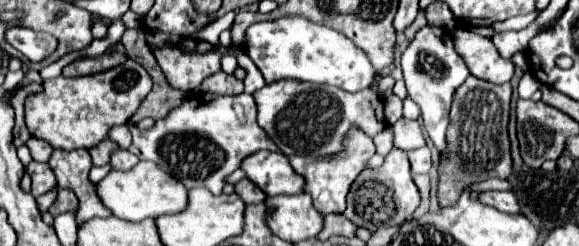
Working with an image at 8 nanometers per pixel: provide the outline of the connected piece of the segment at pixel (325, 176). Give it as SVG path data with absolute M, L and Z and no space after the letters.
M352 127L352 131L348 131L348 135L344 135L344 151L340 151L340 155L330 155L328 159L312 159L304 165L294 165L294 169L306 177L308 187L306 191L312 195L314 205L324 213L344 213L346 207L346 195L350 185L354 183L354 179L366 169L366 163L370 161L370 157L376 153L374 141L372 137L364 135L364 131L360 131L358 127Z

